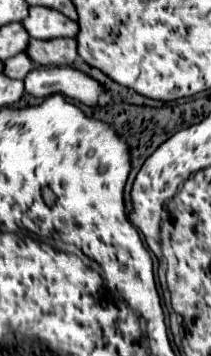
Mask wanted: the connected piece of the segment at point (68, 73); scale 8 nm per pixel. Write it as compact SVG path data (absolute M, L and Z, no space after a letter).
M36 67L24 77L26 93L34 97L48 97L60 93L68 99L76 99L88 107L98 105L98 97L104 87L74 67Z

